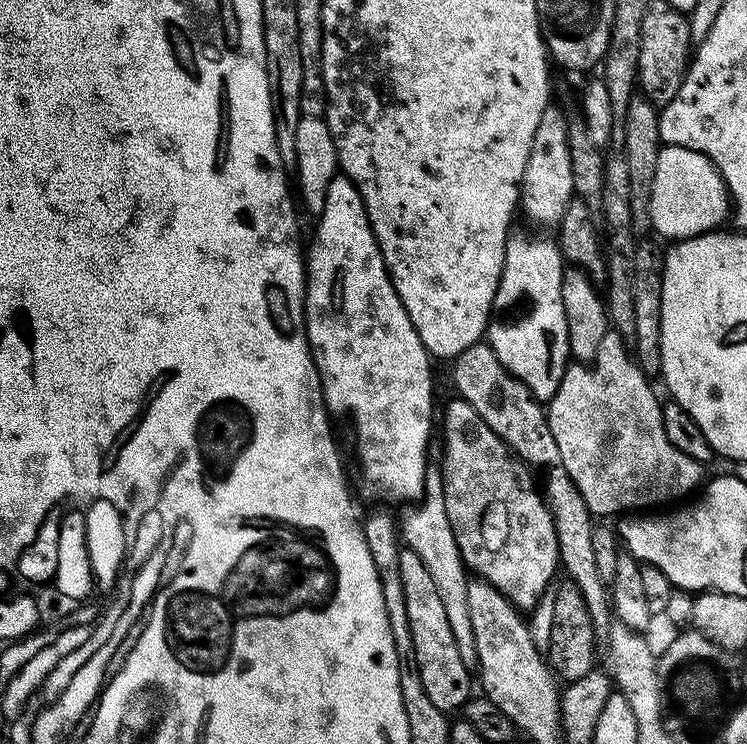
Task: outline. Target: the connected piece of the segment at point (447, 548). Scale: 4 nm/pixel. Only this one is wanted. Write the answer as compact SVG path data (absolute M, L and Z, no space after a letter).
M430 470L424 476L424 495L411 505L412 508L405 514L404 520L399 521L398 531L403 547L414 550L418 558L422 558L422 563L426 566L430 579L434 582L434 587L438 590L438 595L442 606L446 609L446 618L450 621L450 630L454 634L454 642L458 642L458 655L462 657L462 662L470 670L478 669L478 646L474 644L474 626L470 622L470 602L466 602L468 585L470 583L470 573L464 566L464 559L458 550L458 542L454 542L454 530L450 530L450 518L446 518L446 498L444 497L444 477L439 471Z

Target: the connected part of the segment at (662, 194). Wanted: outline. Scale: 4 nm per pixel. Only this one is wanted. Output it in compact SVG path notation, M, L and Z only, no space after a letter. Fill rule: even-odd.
M661 147L648 193L646 213L660 235L676 242L700 236L721 227L721 223L727 221L730 211L728 188L712 160L697 151L686 150L685 147Z

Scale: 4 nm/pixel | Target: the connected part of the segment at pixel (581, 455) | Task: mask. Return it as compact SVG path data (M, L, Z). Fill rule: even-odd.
M609 330L606 338L602 338L602 344L598 346L596 359L591 361L590 366L584 362L569 363L568 367L564 369L562 380L558 386L558 390L554 394L554 398L547 401L546 404L550 434L554 434L554 442L558 442L558 454L562 454L562 466L566 466L566 474L570 474L570 478L574 478L574 486L578 486L578 490L582 494L586 506L597 517L612 516L615 512L624 514L629 510L652 510L655 509L652 508L655 504L668 504L671 500L681 499L680 501L683 501L685 498L691 497L706 480L706 475L704 476L705 465L701 461L682 454L682 450L678 450L670 442L670 438L666 438L664 410L661 401L656 401L656 396L652 393L651 386L648 385L649 377L645 375L639 363L630 355L630 352L630 357L628 357L628 352L624 349L624 344L620 340L623 340L621 333Z

